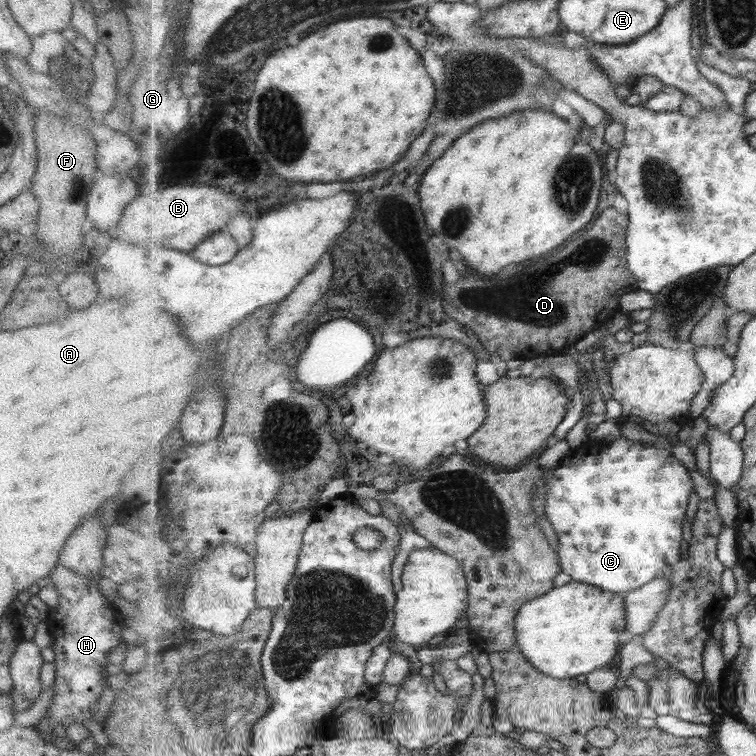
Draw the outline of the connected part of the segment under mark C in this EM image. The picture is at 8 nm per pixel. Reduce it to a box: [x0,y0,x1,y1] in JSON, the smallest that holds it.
[545,436,695,596]

